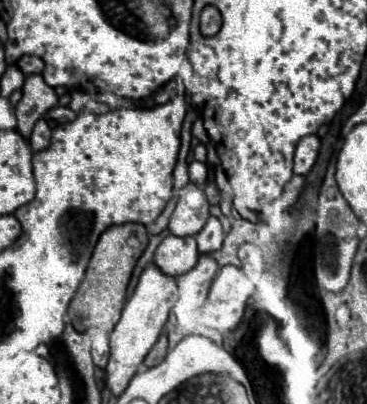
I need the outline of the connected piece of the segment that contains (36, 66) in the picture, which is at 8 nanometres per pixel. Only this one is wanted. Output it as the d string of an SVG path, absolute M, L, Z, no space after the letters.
M23 56L17 66L25 72L25 74L41 74L43 68L45 68L45 62L37 56Z

